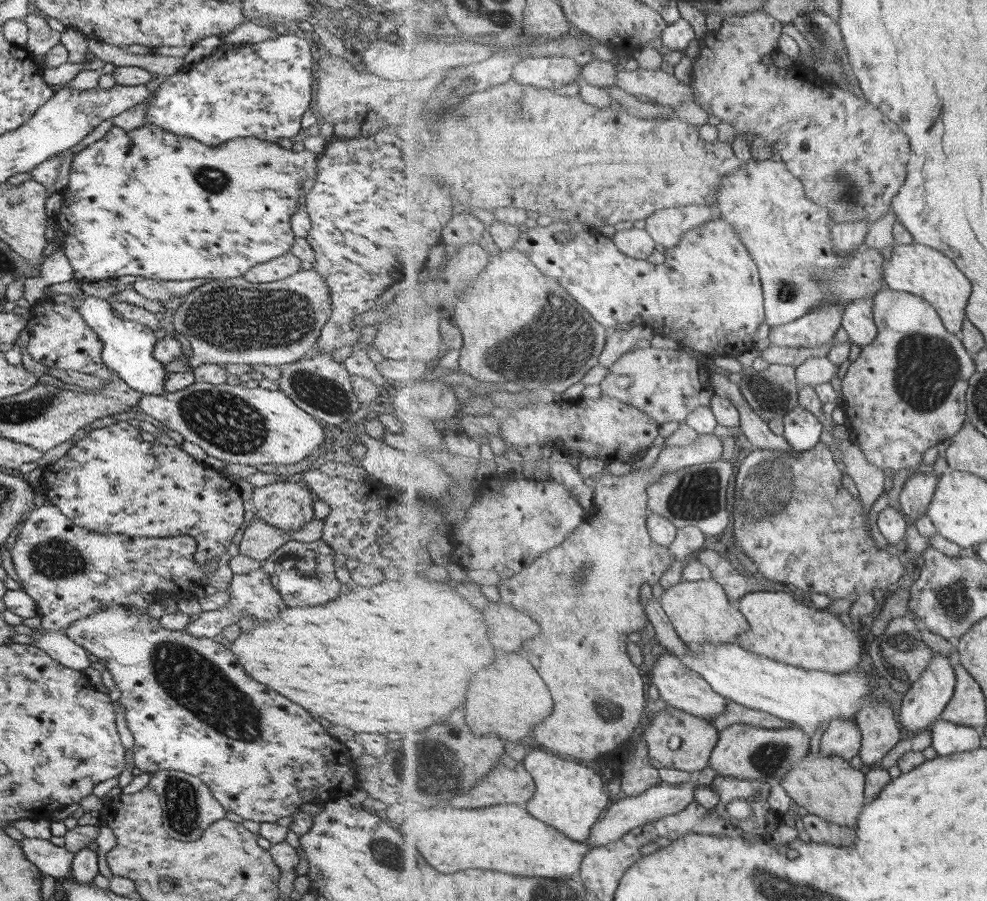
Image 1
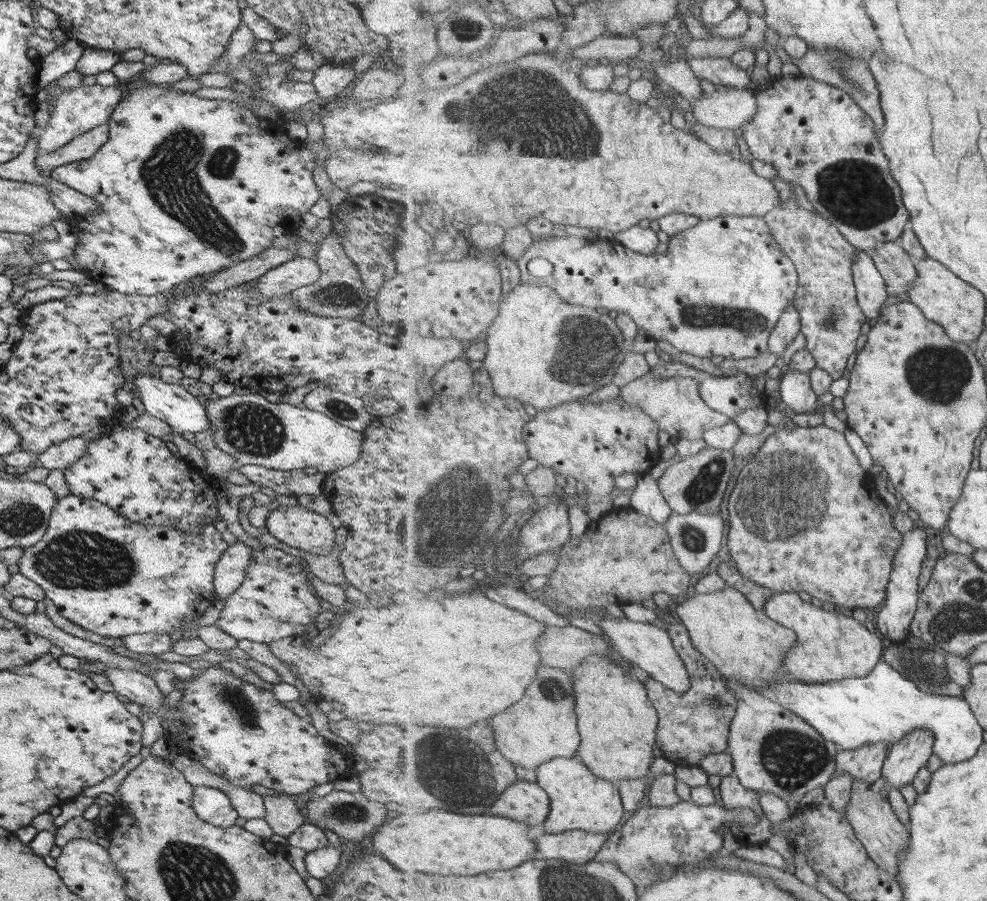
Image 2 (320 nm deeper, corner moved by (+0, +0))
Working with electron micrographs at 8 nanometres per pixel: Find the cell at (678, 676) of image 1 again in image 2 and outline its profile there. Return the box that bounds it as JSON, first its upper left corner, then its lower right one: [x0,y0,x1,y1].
[597,612,692,694]

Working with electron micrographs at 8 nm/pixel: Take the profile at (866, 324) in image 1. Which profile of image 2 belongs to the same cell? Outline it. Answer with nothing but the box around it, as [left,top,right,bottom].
[853,250,888,320]

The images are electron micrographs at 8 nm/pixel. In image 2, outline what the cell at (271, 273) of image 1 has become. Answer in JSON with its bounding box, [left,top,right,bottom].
[254,256,319,301]

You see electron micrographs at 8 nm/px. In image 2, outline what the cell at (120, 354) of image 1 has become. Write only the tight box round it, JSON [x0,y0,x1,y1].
[133,375,209,437]

